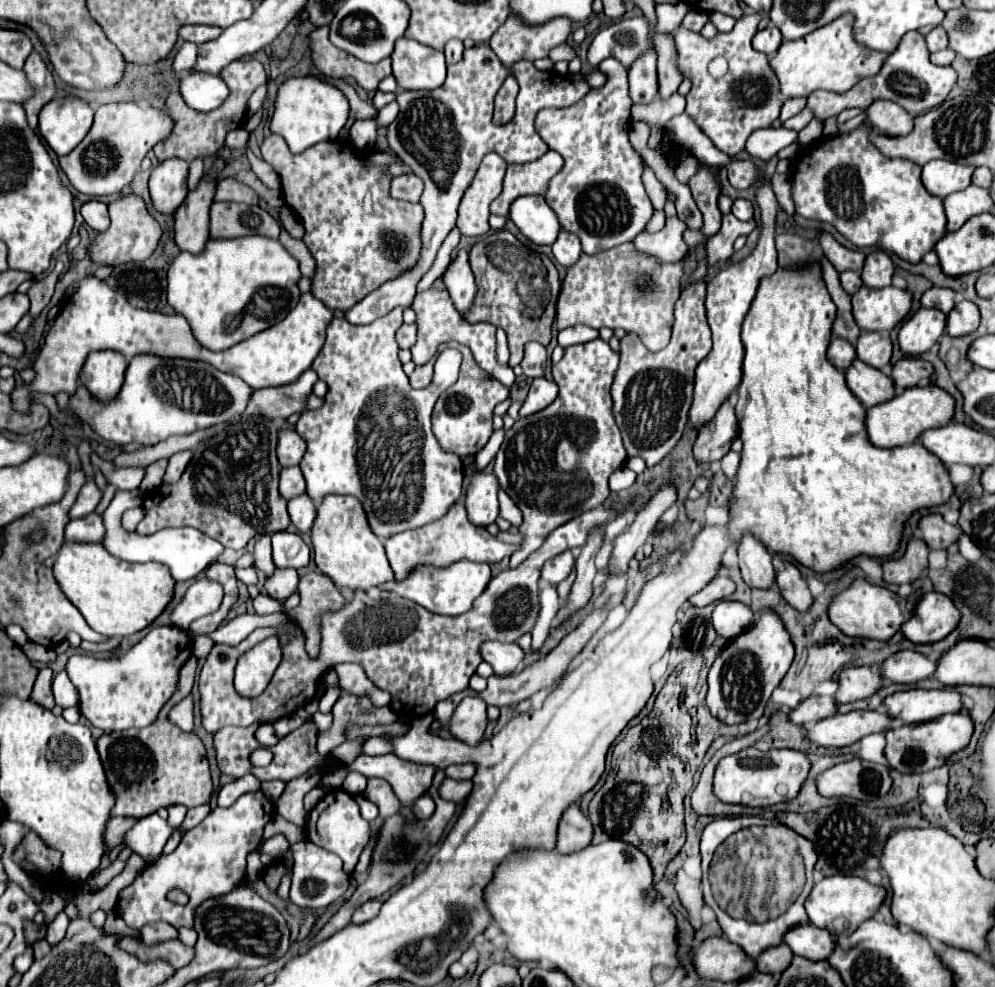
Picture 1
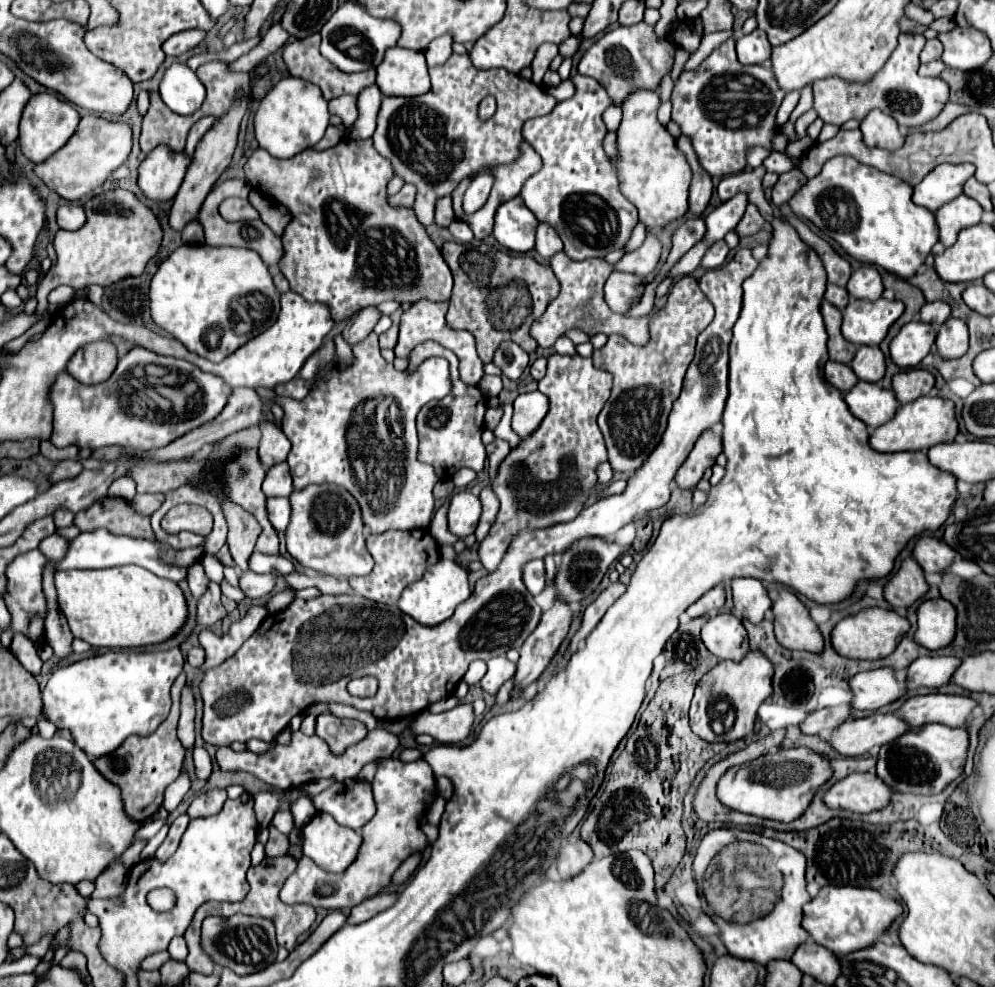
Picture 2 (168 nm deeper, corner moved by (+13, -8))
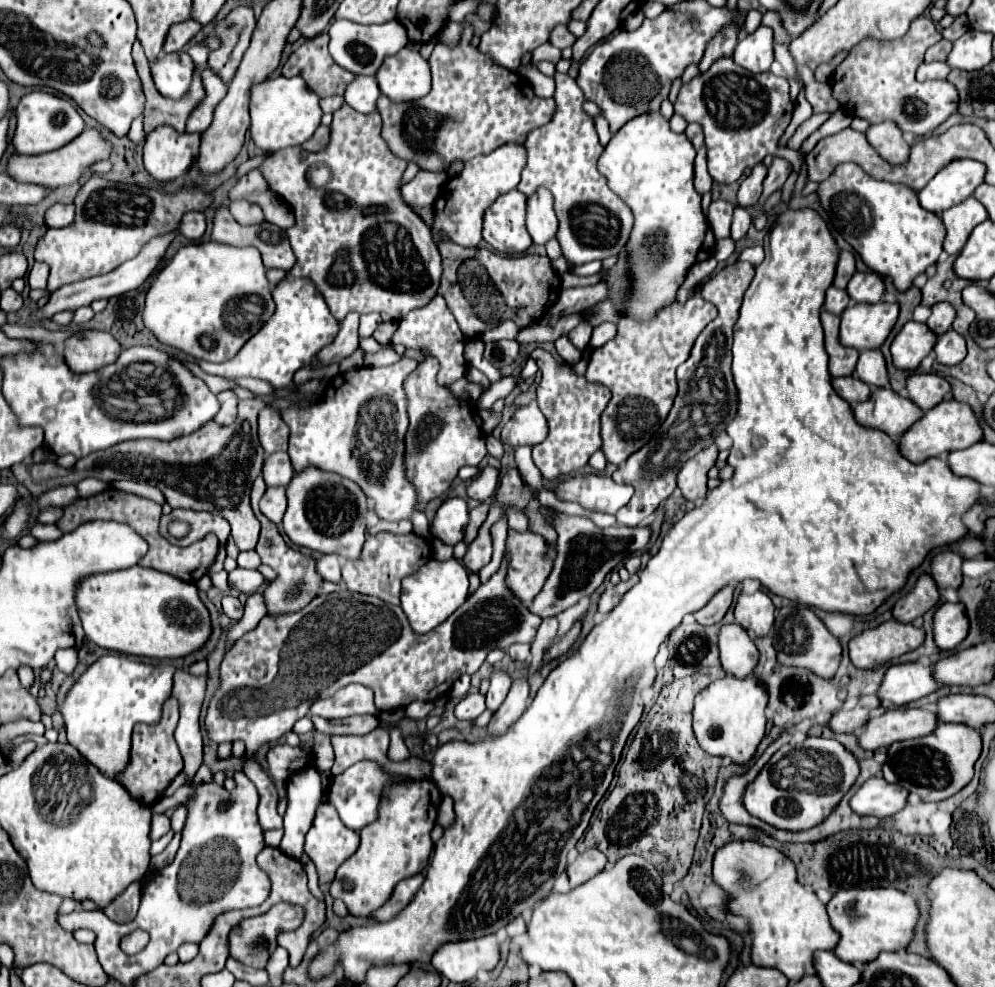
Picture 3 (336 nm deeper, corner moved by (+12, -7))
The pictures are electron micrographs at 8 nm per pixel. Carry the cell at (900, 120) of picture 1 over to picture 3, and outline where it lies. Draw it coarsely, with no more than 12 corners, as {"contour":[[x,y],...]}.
{"contour":[[894,122],[874,124],[866,138],[890,164],[900,166],[910,146]]}

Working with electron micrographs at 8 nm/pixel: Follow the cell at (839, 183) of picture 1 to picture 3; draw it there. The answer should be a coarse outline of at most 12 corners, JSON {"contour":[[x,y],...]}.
{"contour":[[840,164],[818,196],[868,268],[908,290],[946,236],[908,186]]}

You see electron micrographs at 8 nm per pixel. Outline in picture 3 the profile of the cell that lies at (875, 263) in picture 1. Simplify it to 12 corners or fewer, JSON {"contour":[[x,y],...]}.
{"contour":[[856,272],[846,288],[854,302],[880,302],[876,272]]}

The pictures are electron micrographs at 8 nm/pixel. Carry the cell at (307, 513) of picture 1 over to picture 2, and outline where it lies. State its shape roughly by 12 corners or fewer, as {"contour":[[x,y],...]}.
{"contour":[[267,499],[269,521],[285,531],[291,517],[289,499]]}

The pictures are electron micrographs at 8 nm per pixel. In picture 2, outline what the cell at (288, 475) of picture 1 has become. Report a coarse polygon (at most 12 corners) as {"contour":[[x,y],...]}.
{"contour":[[273,465],[263,481],[267,497],[293,493],[289,465]]}

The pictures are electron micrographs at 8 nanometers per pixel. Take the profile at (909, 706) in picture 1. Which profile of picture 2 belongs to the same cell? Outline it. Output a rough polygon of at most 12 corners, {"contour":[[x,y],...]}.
{"contour":[[917,695],[899,713],[909,727],[961,727],[977,703],[963,695]]}

